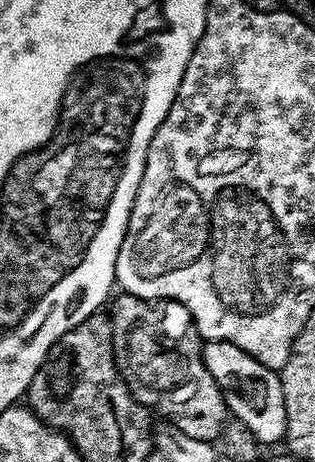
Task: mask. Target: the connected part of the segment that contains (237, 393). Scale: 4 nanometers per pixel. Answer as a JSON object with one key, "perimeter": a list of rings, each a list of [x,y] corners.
{"perimeter":[[[206,341],[203,355],[207,372],[211,372],[221,395],[225,397],[228,413],[236,421],[247,424],[258,442],[280,443],[285,437],[285,405],[280,373],[268,370],[263,364],[259,364],[259,360],[230,342]]]}

